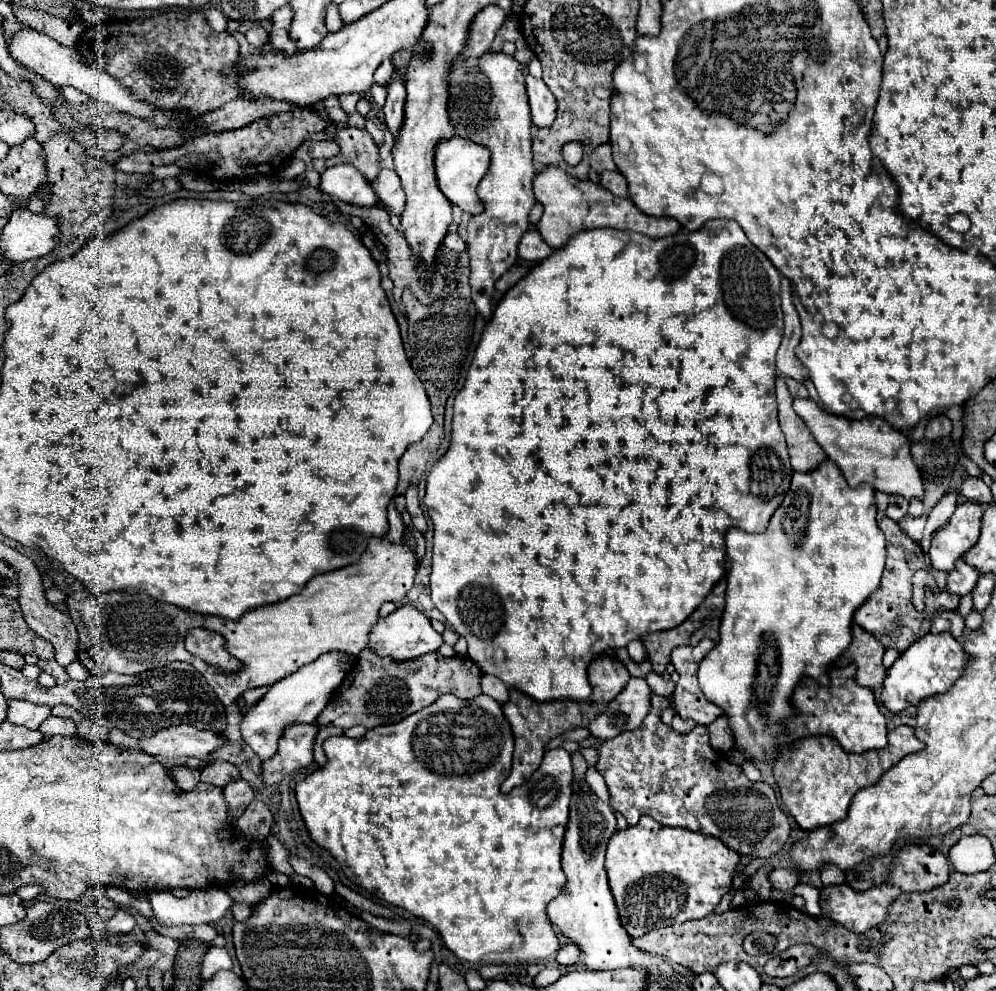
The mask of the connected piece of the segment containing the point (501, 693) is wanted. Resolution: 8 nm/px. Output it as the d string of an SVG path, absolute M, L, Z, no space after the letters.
M490 674L482 676L482 692L492 696L494 700L498 700L500 704L504 704L508 698L508 686L504 686L502 680L498 680L496 676L490 676Z

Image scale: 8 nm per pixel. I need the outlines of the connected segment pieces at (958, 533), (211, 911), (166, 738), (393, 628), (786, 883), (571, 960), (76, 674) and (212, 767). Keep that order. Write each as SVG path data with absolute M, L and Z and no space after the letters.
M964 502L956 508L950 522L932 536L932 546L928 554L936 570L950 572L954 568L954 562L978 542L980 520L980 504Z
M220 888L194 890L188 898L174 898L170 892L152 892L150 904L154 918L166 926L180 924L214 924L218 922L232 906L232 898Z
M190 724L162 728L150 738L140 738L144 752L162 758L198 758L208 760L210 754L226 744L224 734L212 730L198 730Z
M400 606L394 614L390 614L386 618L378 618L374 628L370 630L370 642L368 642L368 646L374 654L386 656L394 662L406 662L406 660L414 660L422 654L436 652L442 644L444 644L444 640L432 628L430 620L412 606Z
M776 868L770 874L772 888L782 890L782 892L792 892L792 888L796 884L800 884L800 878L802 878L802 874L796 868Z
M564 942L558 950L558 956L556 956L556 964L558 966L574 966L580 962L580 950L578 946L574 946L572 942Z
M76 660L76 662L72 662L72 664L68 665L66 668L66 672L72 680L76 681L84 681L88 676L90 676L90 672Z
M212 762L208 764L206 768L202 768L202 782L208 782L208 784L214 784L218 788L224 788L226 784L230 784L232 780L238 780L240 778L240 772L234 764L230 762Z

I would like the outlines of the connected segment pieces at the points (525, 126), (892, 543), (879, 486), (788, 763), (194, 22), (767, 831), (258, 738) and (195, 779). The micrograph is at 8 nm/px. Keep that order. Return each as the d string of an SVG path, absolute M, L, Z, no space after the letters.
M486 52L480 58L466 58L464 62L454 64L448 76L448 114L454 126L454 132L462 138L470 138L472 142L490 150L490 168L486 176L478 184L478 196L484 202L484 212L472 216L468 222L468 254L470 254L470 286L472 286L472 300L486 320L492 316L492 292L494 282L514 266L518 254L518 242L522 234L528 230L528 212L536 204L532 192L534 180L534 166L532 166L532 136L530 136L530 106L526 96L524 84L524 66L504 52Z
M884 518L880 522L880 530L886 536L886 552L888 552L886 568L878 590L856 610L854 622L872 636L876 636L882 648L904 652L930 630L930 616L924 612L916 612L912 606L912 576L916 570L932 570L932 568L926 566L922 548L916 542L912 542L906 534L902 534L900 526L894 520Z
M794 398L794 410L804 418L804 424L814 434L816 442L824 448L828 458L838 464L846 482L850 486L870 484L880 492L898 494L906 500L924 498L924 482L918 466L910 456L910 440L904 432L894 430L884 418L866 416L862 419L850 419L822 412L814 400Z
M912 726L894 728L892 732L888 732L886 748L868 750L864 754L846 754L832 738L808 736L780 750L774 760L774 778L778 782L786 810L794 816L802 830L810 832L820 826L844 820L848 804L858 790L876 784L880 776L890 770L898 760L908 754L920 752L922 746L924 744L914 736Z
M162 12L146 20L114 20L88 24L76 40L76 50L88 66L114 76L134 98L150 102L158 110L176 110L184 118L218 110L226 102L240 96L236 88L238 74L232 70L238 60L238 42L230 32L210 28L202 12Z
M652 696L652 710L640 728L604 740L604 744L598 748L600 758L596 768L606 780L612 810L620 812L630 826L634 826L640 820L640 816L648 814L664 826L680 826L692 832L716 836L738 854L748 854L754 858L774 856L788 842L790 836L788 816L780 810L774 790L764 782L750 782L748 786L748 778L740 766L712 756L718 752L714 752L710 746L706 726L696 726L688 734L678 734L676 730L672 730L672 726L666 726L660 720L660 710L669 706L668 698Z
M324 654L316 662L304 666L302 670L294 672L292 676L276 682L268 690L268 694L248 710L240 728L242 728L242 736L244 736L246 744L254 750L254 754L260 760L272 758L272 754L278 750L278 740L282 738L282 734L288 726L294 726L298 722L312 724L318 718L322 708L328 704L332 692L344 680L344 672L340 668L342 656L344 654Z
M172 768L174 772L174 782L184 790L184 792L192 792L198 784L200 784L200 770L198 768Z

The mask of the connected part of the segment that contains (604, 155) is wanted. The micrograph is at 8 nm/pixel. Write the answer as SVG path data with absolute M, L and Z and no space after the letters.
M600 144L592 154L590 154L590 166L600 172L600 170L616 170L614 160L612 160L612 146L610 144Z

